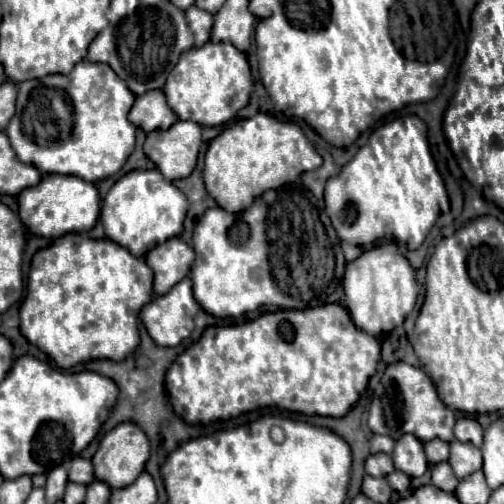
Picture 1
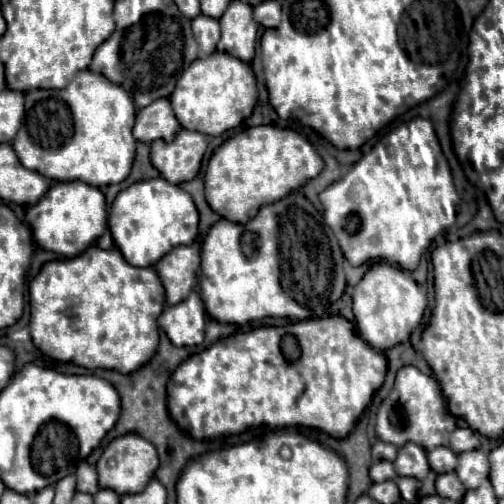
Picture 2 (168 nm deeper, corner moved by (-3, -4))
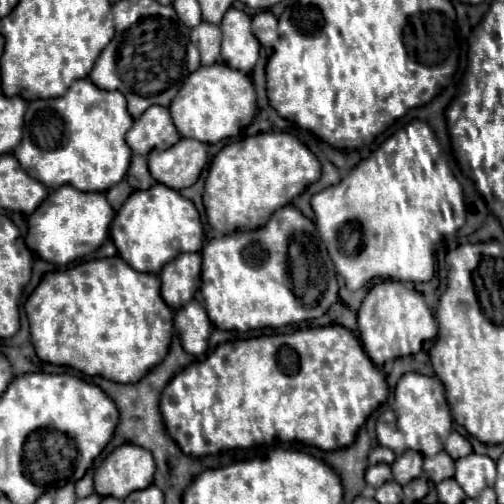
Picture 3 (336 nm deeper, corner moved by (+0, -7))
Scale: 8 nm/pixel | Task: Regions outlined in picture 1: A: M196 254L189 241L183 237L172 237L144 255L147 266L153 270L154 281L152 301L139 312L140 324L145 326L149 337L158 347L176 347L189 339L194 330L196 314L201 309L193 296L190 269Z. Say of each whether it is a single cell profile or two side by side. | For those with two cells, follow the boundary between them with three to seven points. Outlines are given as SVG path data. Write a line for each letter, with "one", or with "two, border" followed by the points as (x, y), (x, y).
A: two, border (189, 276), (185, 276), (176, 282), (163, 294), (154, 296)

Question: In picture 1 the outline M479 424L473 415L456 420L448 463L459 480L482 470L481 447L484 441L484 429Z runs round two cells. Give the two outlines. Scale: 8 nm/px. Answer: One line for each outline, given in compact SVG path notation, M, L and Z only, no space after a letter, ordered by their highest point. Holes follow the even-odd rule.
M473 415L459 418L454 426L454 440L468 442L481 448L484 441L484 429L479 424Z
M453 440L453 442L450 442L448 463L459 480L465 479L471 473L482 470L481 448L468 442Z

